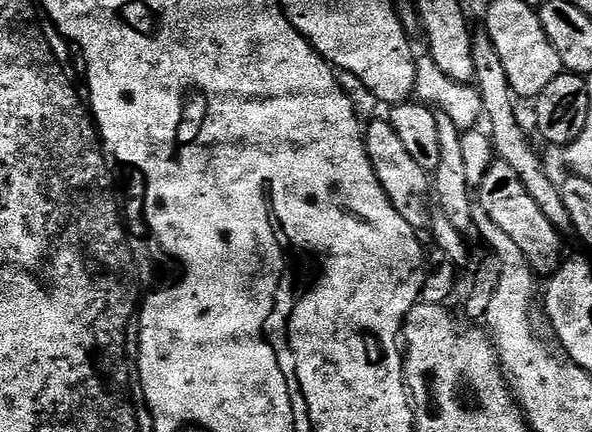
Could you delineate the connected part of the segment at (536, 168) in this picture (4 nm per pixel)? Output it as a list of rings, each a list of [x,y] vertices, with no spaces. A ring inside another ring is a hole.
[[[479,31],[473,37],[473,63],[475,73],[475,86],[482,99],[485,119],[489,121],[488,132],[491,137],[492,147],[495,150],[496,158],[505,161],[516,171],[517,177],[525,185],[529,195],[537,201],[541,211],[548,217],[552,226],[558,234],[571,235],[574,227],[565,207],[562,190],[557,183],[549,177],[540,157],[532,149],[527,135],[517,119],[515,111],[515,96],[511,91],[508,77],[505,74],[505,67],[497,55],[497,51],[491,39],[485,31]]]

